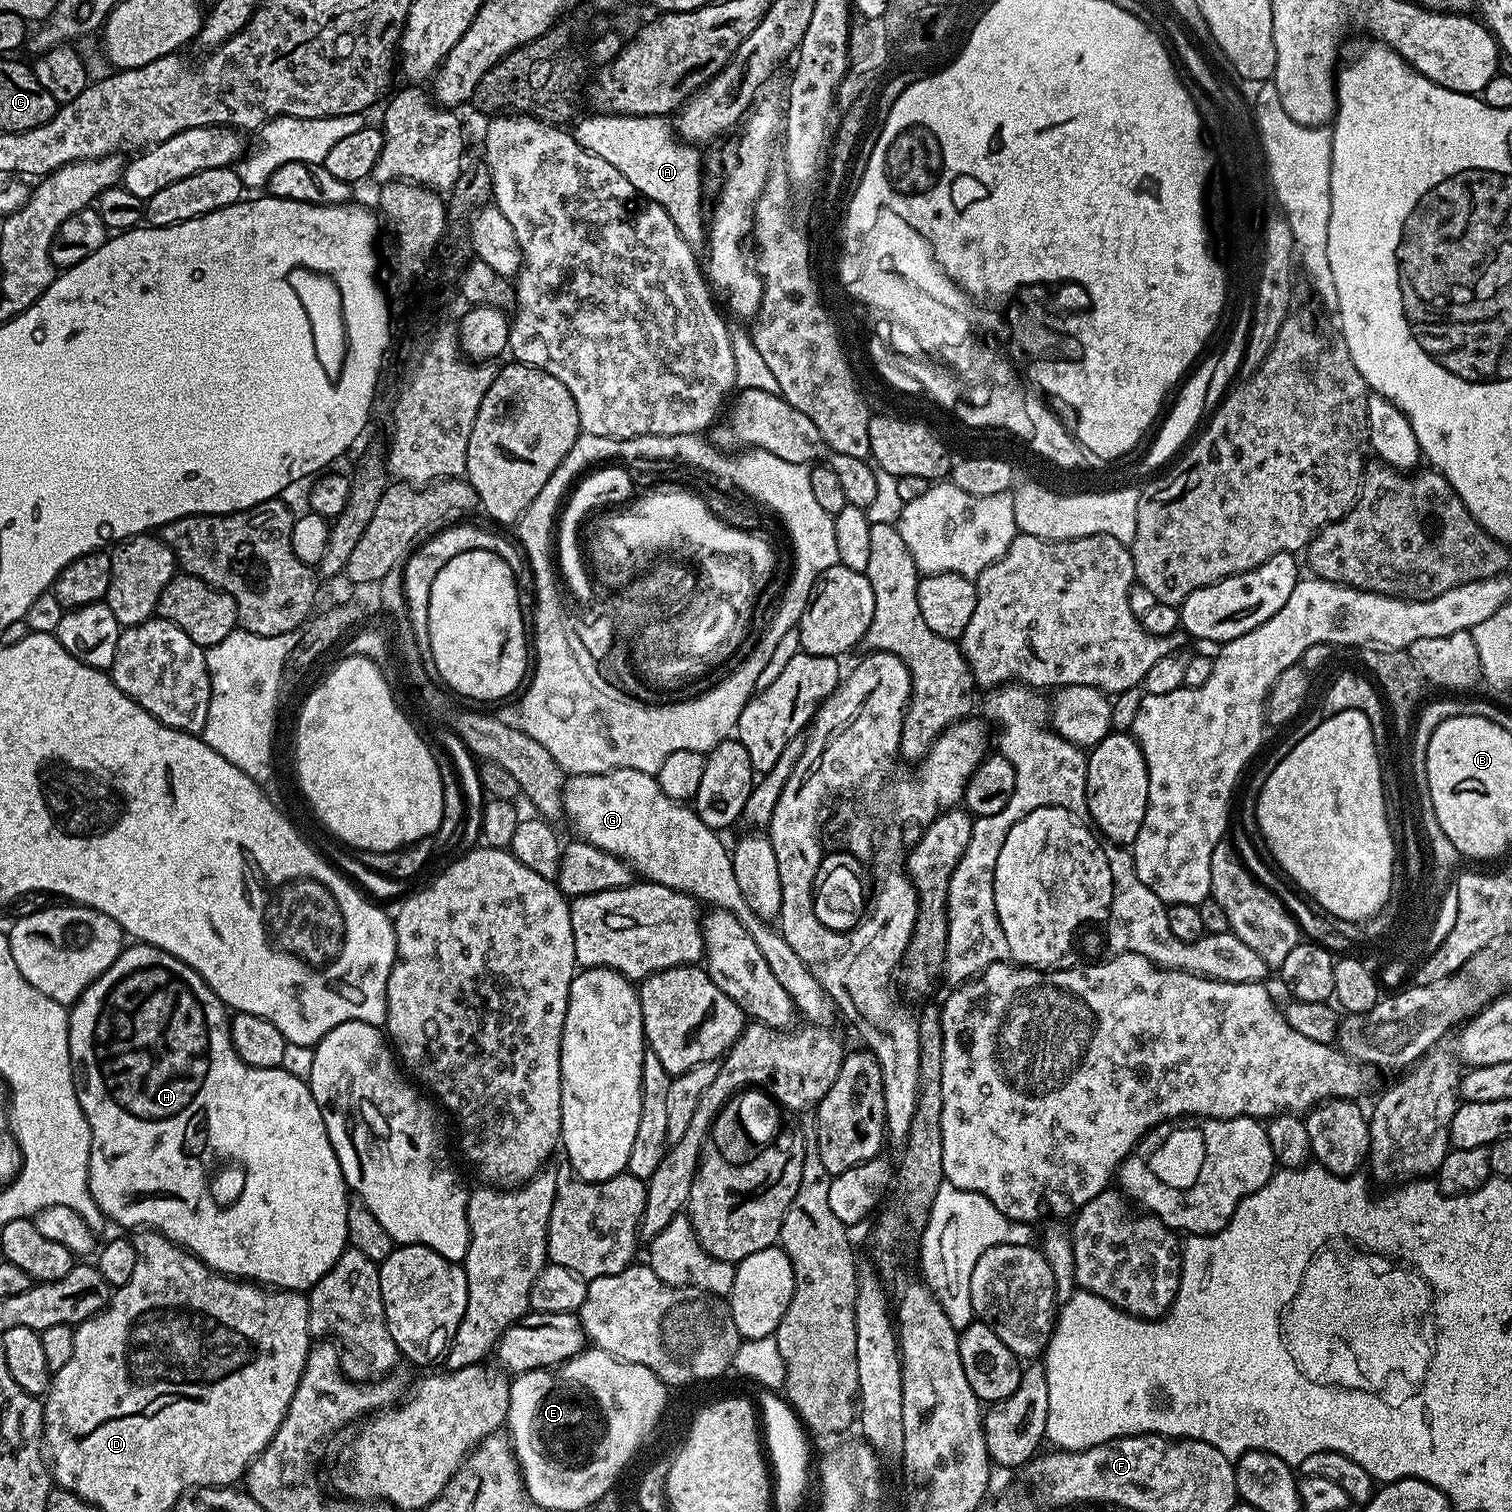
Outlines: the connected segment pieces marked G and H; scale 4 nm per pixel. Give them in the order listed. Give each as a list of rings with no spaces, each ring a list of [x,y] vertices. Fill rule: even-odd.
[[[616,768],[612,772],[602,774],[586,774],[585,776],[572,776],[564,785],[564,816],[572,823],[572,828],[577,837],[585,840],[588,844],[598,846],[598,850],[606,850],[618,858],[628,861],[632,866],[633,873],[640,872],[645,881],[661,884],[675,892],[684,892],[697,902],[703,902],[713,909],[725,908],[728,912],[733,912],[739,922],[742,923],[754,942],[757,943],[758,950],[762,953],[762,958],[773,971],[774,978],[781,983],[782,988],[790,994],[790,998],[795,1002],[799,1015],[809,1025],[818,1028],[831,1029],[834,1020],[838,1018],[838,1010],[831,998],[822,989],[821,983],[814,978],[809,968],[802,958],[798,957],[786,940],[782,938],[779,931],[772,927],[767,921],[761,920],[750,906],[746,906],[746,898],[742,898],[742,890],[738,886],[738,881],[734,879],[734,866],[732,865],[732,853],[729,845],[723,844],[719,840],[717,829],[706,826],[702,818],[698,818],[695,807],[679,800],[666,798],[662,794],[662,786],[658,783],[655,775],[642,770],[630,770],[629,768]]]
[[[139,942],[129,943],[124,951],[118,954],[118,958],[114,958],[110,970],[103,972],[77,998],[76,1003],[71,1005],[68,1014],[68,1045],[70,1046],[70,1058],[72,1059],[72,1075],[76,1078],[76,1100],[82,1106],[82,1114],[92,1131],[92,1149],[90,1150],[90,1166],[88,1167],[90,1194],[94,1198],[96,1205],[102,1210],[102,1214],[108,1217],[113,1225],[121,1224],[124,1228],[132,1228],[131,1230],[160,1232],[167,1240],[173,1240],[178,1247],[184,1248],[192,1253],[192,1255],[198,1257],[207,1268],[212,1268],[216,1272],[222,1273],[223,1276],[231,1276],[241,1282],[255,1282],[257,1285],[267,1286],[272,1290],[307,1293],[309,1288],[318,1283],[336,1265],[338,1258],[350,1244],[348,1227],[346,1226],[346,1212],[350,1199],[350,1189],[348,1183],[344,1180],[342,1166],[338,1166],[338,1158],[334,1154],[334,1146],[330,1142],[330,1134],[326,1134],[326,1122],[322,1122],[322,1110],[318,1110],[318,1102],[314,1102],[314,1094],[308,1089],[308,1081],[294,1078],[294,1074],[290,1074],[286,1069],[281,1067],[255,1068],[246,1062],[242,1062],[242,1058],[238,1058],[238,1054],[232,1045],[232,1026],[229,1009],[218,998],[218,994],[214,994],[214,990],[210,990],[210,986],[206,986],[203,978],[193,968],[186,966],[186,962],[166,954],[161,948],[155,948],[149,944]]]

